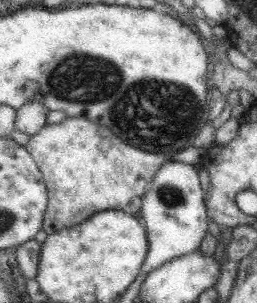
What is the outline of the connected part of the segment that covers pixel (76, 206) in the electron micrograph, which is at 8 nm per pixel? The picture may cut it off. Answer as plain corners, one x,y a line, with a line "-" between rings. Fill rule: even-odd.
65,117
61,122
44,125
36,134
30,135
23,147
39,168
48,194
41,226
46,234
70,224
78,224
94,212
122,208
134,196
141,197
145,193
144,187
151,182
156,170
164,162
162,156
136,150
126,142
120,142
120,138
116,138
108,128
82,117

